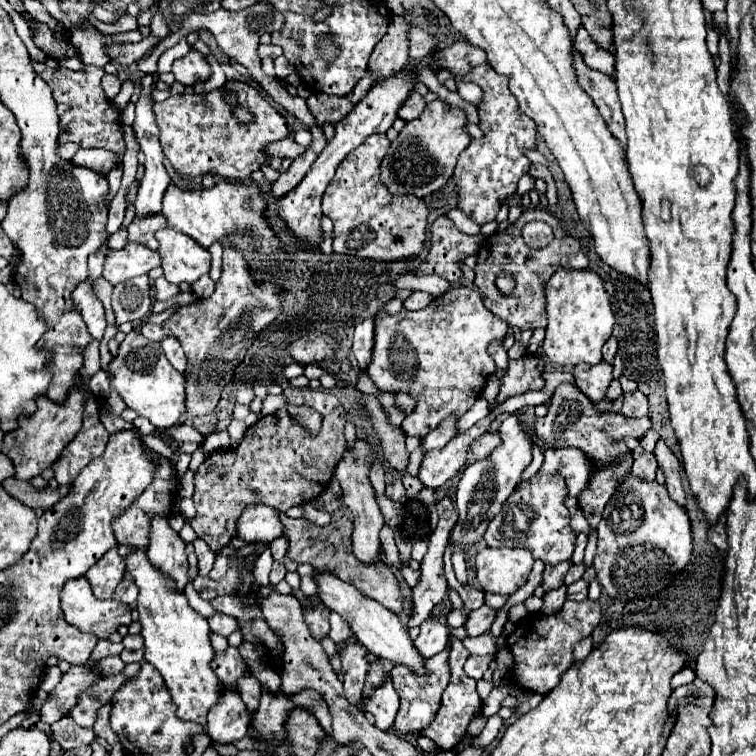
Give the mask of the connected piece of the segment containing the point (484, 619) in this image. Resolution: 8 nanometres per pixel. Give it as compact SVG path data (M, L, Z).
M482 605L480 609L472 611L472 613L470 613L470 619L468 619L468 623L466 623L468 635L470 635L470 637L482 635L482 633L490 627L490 623L494 621L494 617L496 617L496 609L494 609L494 607L488 607L488 605Z

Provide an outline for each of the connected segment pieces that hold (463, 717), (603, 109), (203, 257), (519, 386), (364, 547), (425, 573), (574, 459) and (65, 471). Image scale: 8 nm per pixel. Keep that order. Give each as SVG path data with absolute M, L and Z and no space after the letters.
M452 637L452 641L450 641L450 657L448 657L452 677L450 677L450 683L448 683L444 695L442 695L442 707L440 707L436 719L432 721L430 727L426 727L426 731L422 731L422 735L430 737L440 749L456 747L460 743L460 739L464 737L464 733L468 731L470 721L476 715L480 715L480 711L482 711L482 699L476 693L476 681L472 677L468 677L466 671L464 671L464 663L466 663L468 655L470 653L464 649L462 641L458 637Z
M572 47L572 63L578 83L584 91L594 99L600 115L606 119L610 133L620 141L620 147L626 151L626 131L624 131L624 115L620 111L620 101L616 95L616 83L610 75L594 71L584 65L582 55Z
M162 229L156 233L156 239L160 243L158 253L162 257L162 269L164 277L170 283L194 283L202 275L208 275L210 271L210 253L202 249L194 239L188 235L174 231L174 229Z
M522 357L522 359L510 359L508 369L502 377L502 387L496 397L496 403L502 403L506 397L522 395L530 389L544 389L544 379L538 369L538 359Z
M356 439L354 445L344 451L344 455L342 455L342 459L340 459L340 463L336 465L336 471L334 471L334 477L340 481L340 487L342 487L342 491L344 491L344 503L346 503L346 507L348 507L348 509L352 511L352 515L354 515L352 551L354 551L354 555L356 555L360 561L364 561L364 563L372 563L372 559L380 557L380 553L382 553L380 541L378 541L378 533L380 533L380 529L384 527L384 519L382 519L382 513L380 513L380 509L378 509L372 483L370 483L370 479L368 479L370 469L372 469L372 463L374 463L372 449L368 447L366 441Z
M446 493L446 495L444 495L438 503L436 503L436 509L438 509L440 521L438 521L436 529L432 531L432 535L430 535L430 539L428 539L428 541L430 541L430 547L428 547L428 553L424 555L424 559L422 559L422 567L420 567L422 577L420 577L420 583L414 587L414 595L412 595L412 599L414 599L414 617L410 619L408 627L420 625L420 623L422 623L422 619L426 619L426 617L432 613L434 605L436 605L436 603L440 603L440 601L444 599L444 593L446 593L446 587L448 587L446 577L444 577L444 563L442 563L442 555L444 555L446 545L448 545L448 543L446 543L446 539L448 539L448 535L450 535L450 531L452 531L454 523L458 521L458 513L456 513L456 507L454 507L454 501L452 501L450 493Z
M564 447L564 449L546 449L546 459L538 473L560 475L562 479L566 479L568 493L576 497L578 491L586 487L590 471L592 471L592 465L586 459L586 455L582 455L582 451L574 447Z
M90 393L84 403L84 425L78 435L66 445L62 457L54 465L54 479L60 485L70 485L80 469L84 469L90 459L96 459L104 453L108 443L108 431L100 423L98 399Z

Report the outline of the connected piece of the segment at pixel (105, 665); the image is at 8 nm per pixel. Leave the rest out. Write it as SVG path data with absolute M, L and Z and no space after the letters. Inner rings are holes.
M104 657L98 665L102 675L118 675L126 667L126 663L120 657Z

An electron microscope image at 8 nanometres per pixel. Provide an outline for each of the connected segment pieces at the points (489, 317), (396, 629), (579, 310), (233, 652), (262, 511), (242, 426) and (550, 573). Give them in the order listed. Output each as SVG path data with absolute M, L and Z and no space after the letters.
M452 287L448 293L432 299L432 303L420 311L402 309L396 315L378 313L374 317L374 323L376 323L374 357L366 373L376 383L378 389L406 393L416 401L416 407L404 419L402 429L406 431L406 435L414 435L418 439L424 439L446 417L450 415L462 417L474 405L488 377L496 371L494 361L488 355L488 345L496 339L506 337L508 331L508 325L502 323L502 319L498 319L492 311L484 307L482 295L476 289L468 289L468 287Z
M320 573L320 577L316 577L318 583L318 595L324 601L324 605L336 613L340 613L352 627L352 631L356 633L358 641L372 651L374 655L378 655L380 659L392 661L394 665L404 665L408 669L412 669L416 675L426 675L426 659L418 653L414 641L410 639L406 625L400 621L400 617L396 613L392 613L390 609L382 607L380 603L376 603L374 599L368 599L366 595L362 595L354 585L340 581L334 575L328 573Z
M558 267L544 283L546 295L546 339L542 343L544 355L558 365L596 365L602 361L602 347L612 335L614 311L602 279L592 269Z
M230 647L224 655L216 653L216 657L214 657L214 673L222 679L224 685L228 685L230 689L236 691L238 689L238 679L242 675L250 673L250 671L248 671L246 661L238 653L238 649Z
M262 503L246 507L238 519L238 537L246 543L270 543L282 535L278 511Z
M232 419L230 421L230 427L228 427L228 433L230 433L230 439L232 439L232 451L240 445L240 441L242 441L242 437L244 437L244 433L246 433L246 423L242 423L242 421L236 421L236 419Z
M562 561L562 563L558 563L558 565L546 567L546 569L544 569L542 587L544 587L546 591L562 587L562 585L564 585L564 577L566 577L566 573L568 573L570 567L572 567L572 561Z

